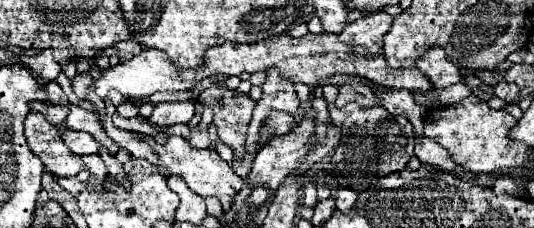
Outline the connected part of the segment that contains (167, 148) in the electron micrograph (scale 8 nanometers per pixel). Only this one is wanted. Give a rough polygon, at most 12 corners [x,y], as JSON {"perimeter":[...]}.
{"perimeter":[[186,139],[158,145],[162,175],[176,173],[200,197],[218,197],[224,211],[246,185],[214,151]]}

